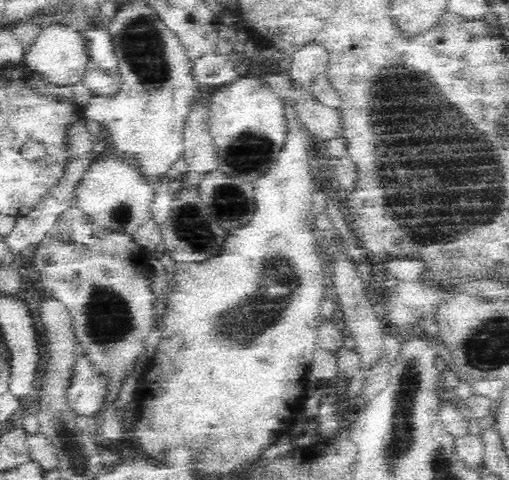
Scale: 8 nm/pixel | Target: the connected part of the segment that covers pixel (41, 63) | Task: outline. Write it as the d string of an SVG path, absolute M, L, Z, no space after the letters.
M51 18L43 21L43 27L39 29L35 41L30 43L31 47L24 52L24 61L29 69L39 72L41 77L45 77L51 84L58 86L72 86L81 83L87 67L90 65L90 53L87 50L87 39L83 36L81 29L69 27L68 23L61 23Z

